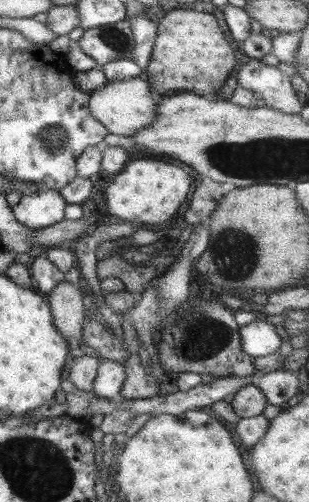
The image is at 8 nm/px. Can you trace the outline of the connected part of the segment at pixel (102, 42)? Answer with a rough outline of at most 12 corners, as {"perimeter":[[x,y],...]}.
{"perimeter":[[128,21],[85,30],[78,48],[98,67],[131,59]]}

